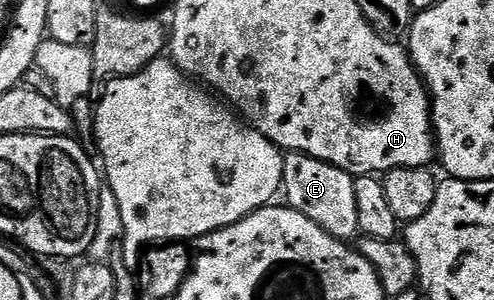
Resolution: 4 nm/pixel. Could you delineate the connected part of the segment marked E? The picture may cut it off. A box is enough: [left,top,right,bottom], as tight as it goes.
[281,152,359,242]

